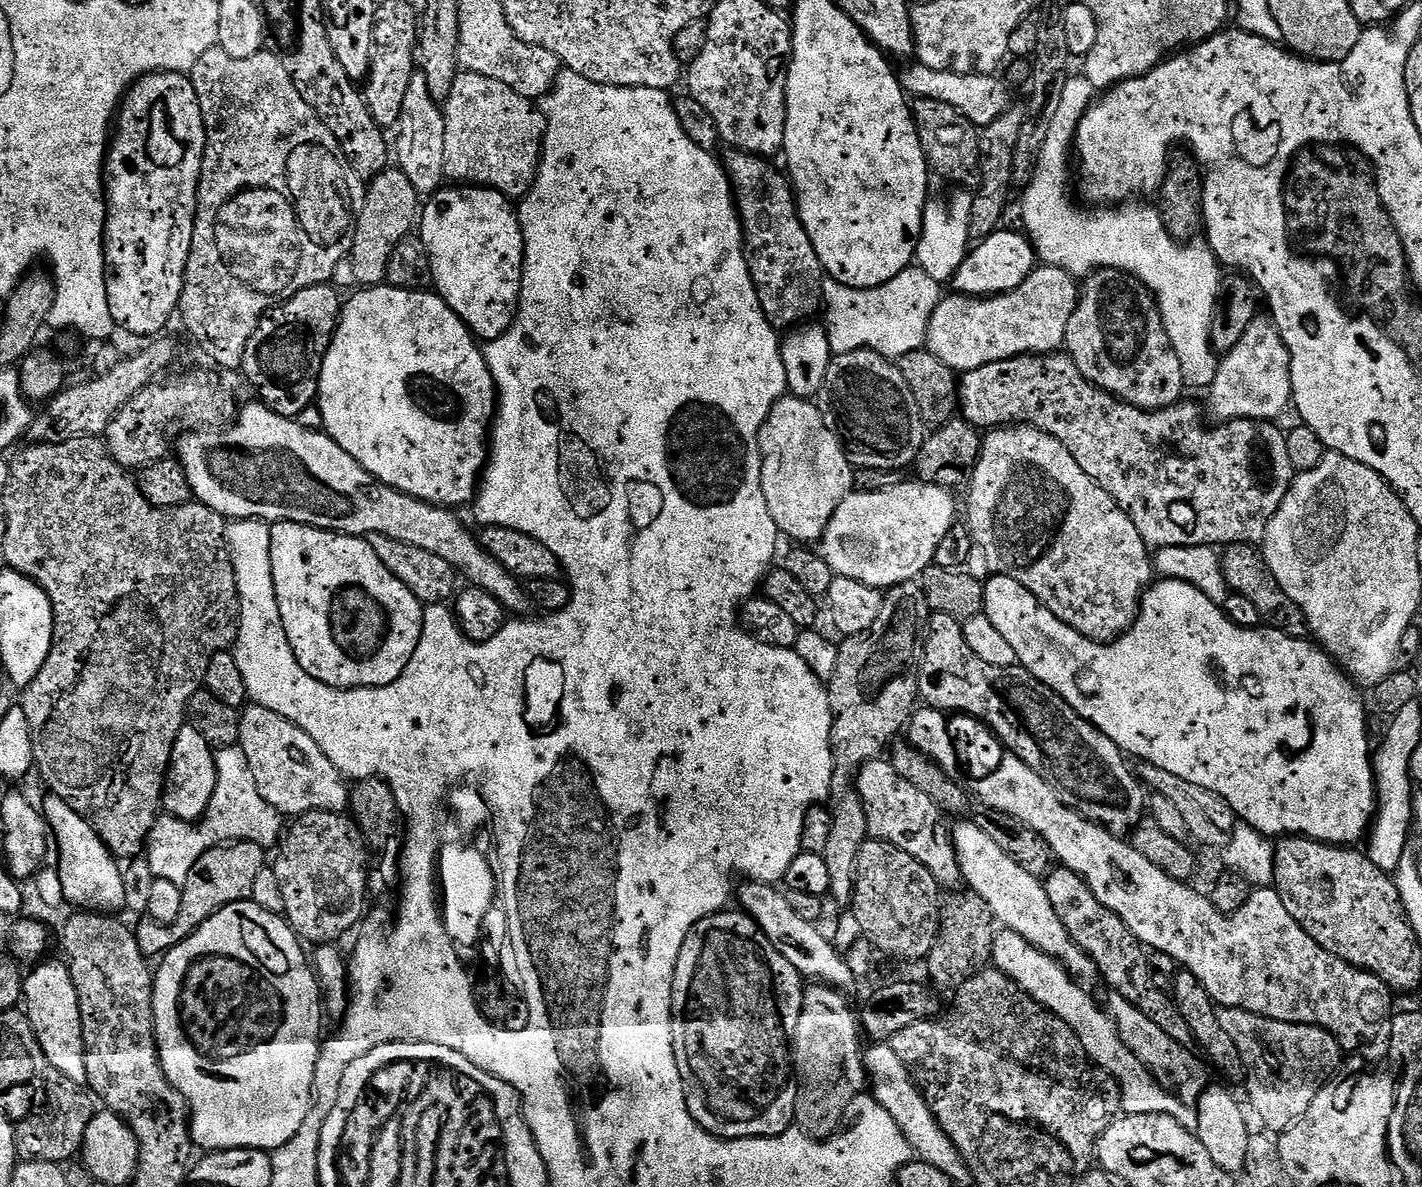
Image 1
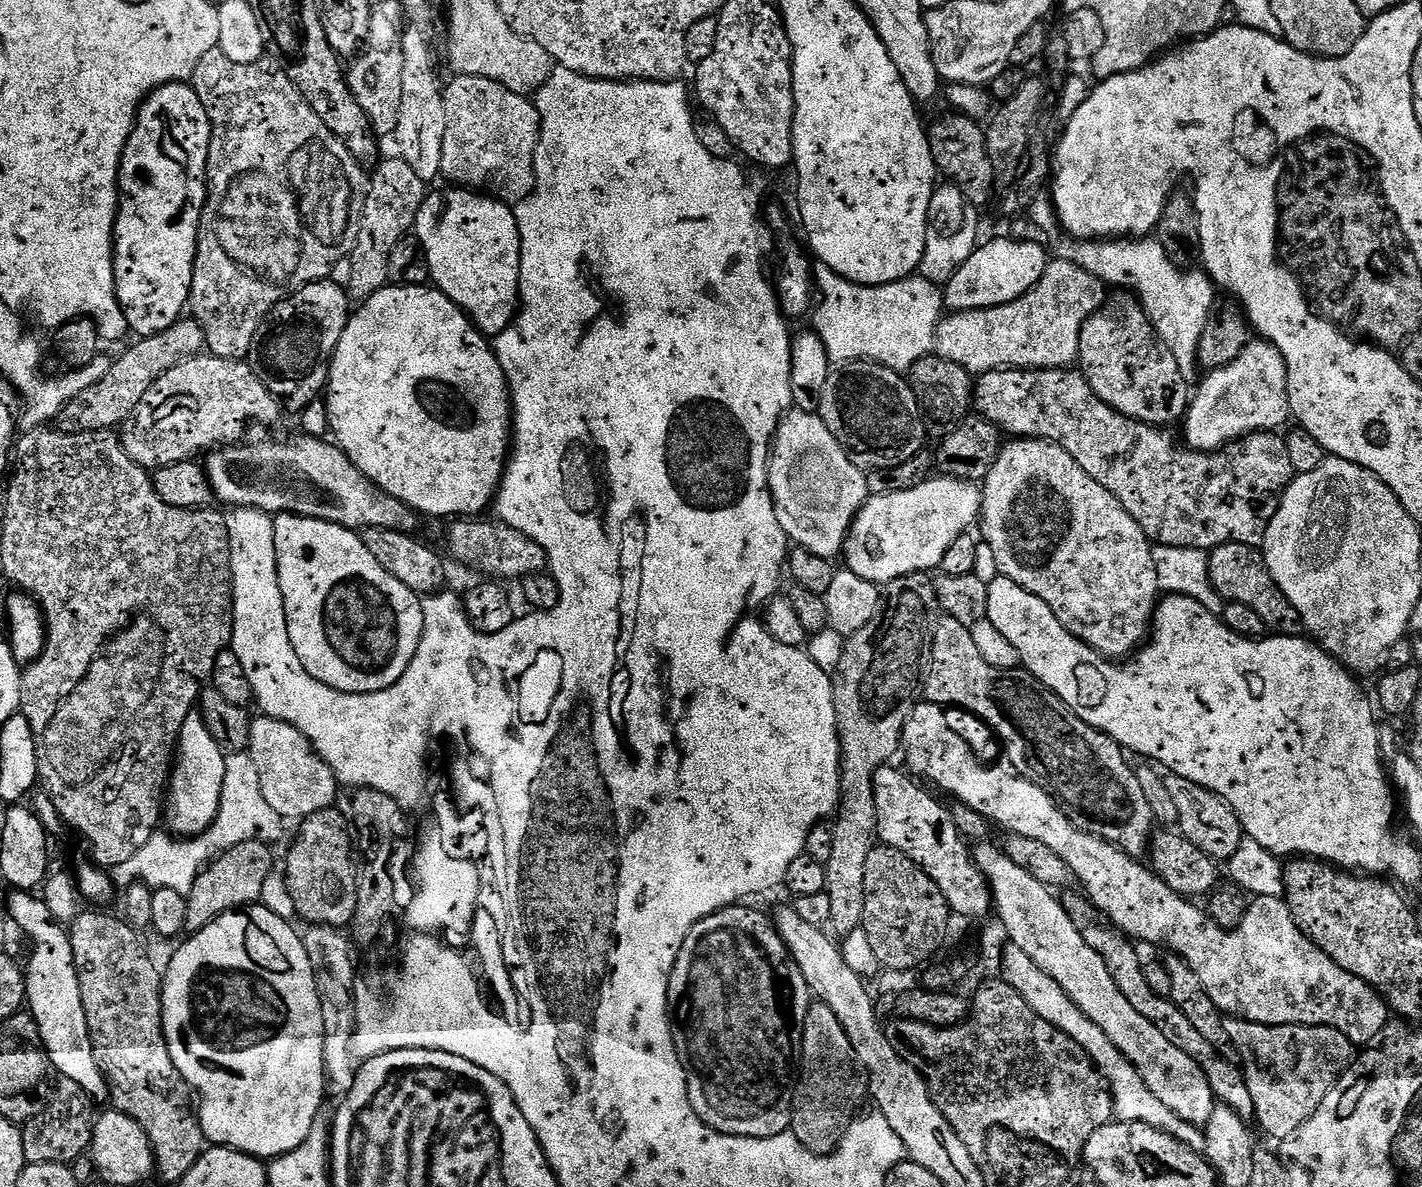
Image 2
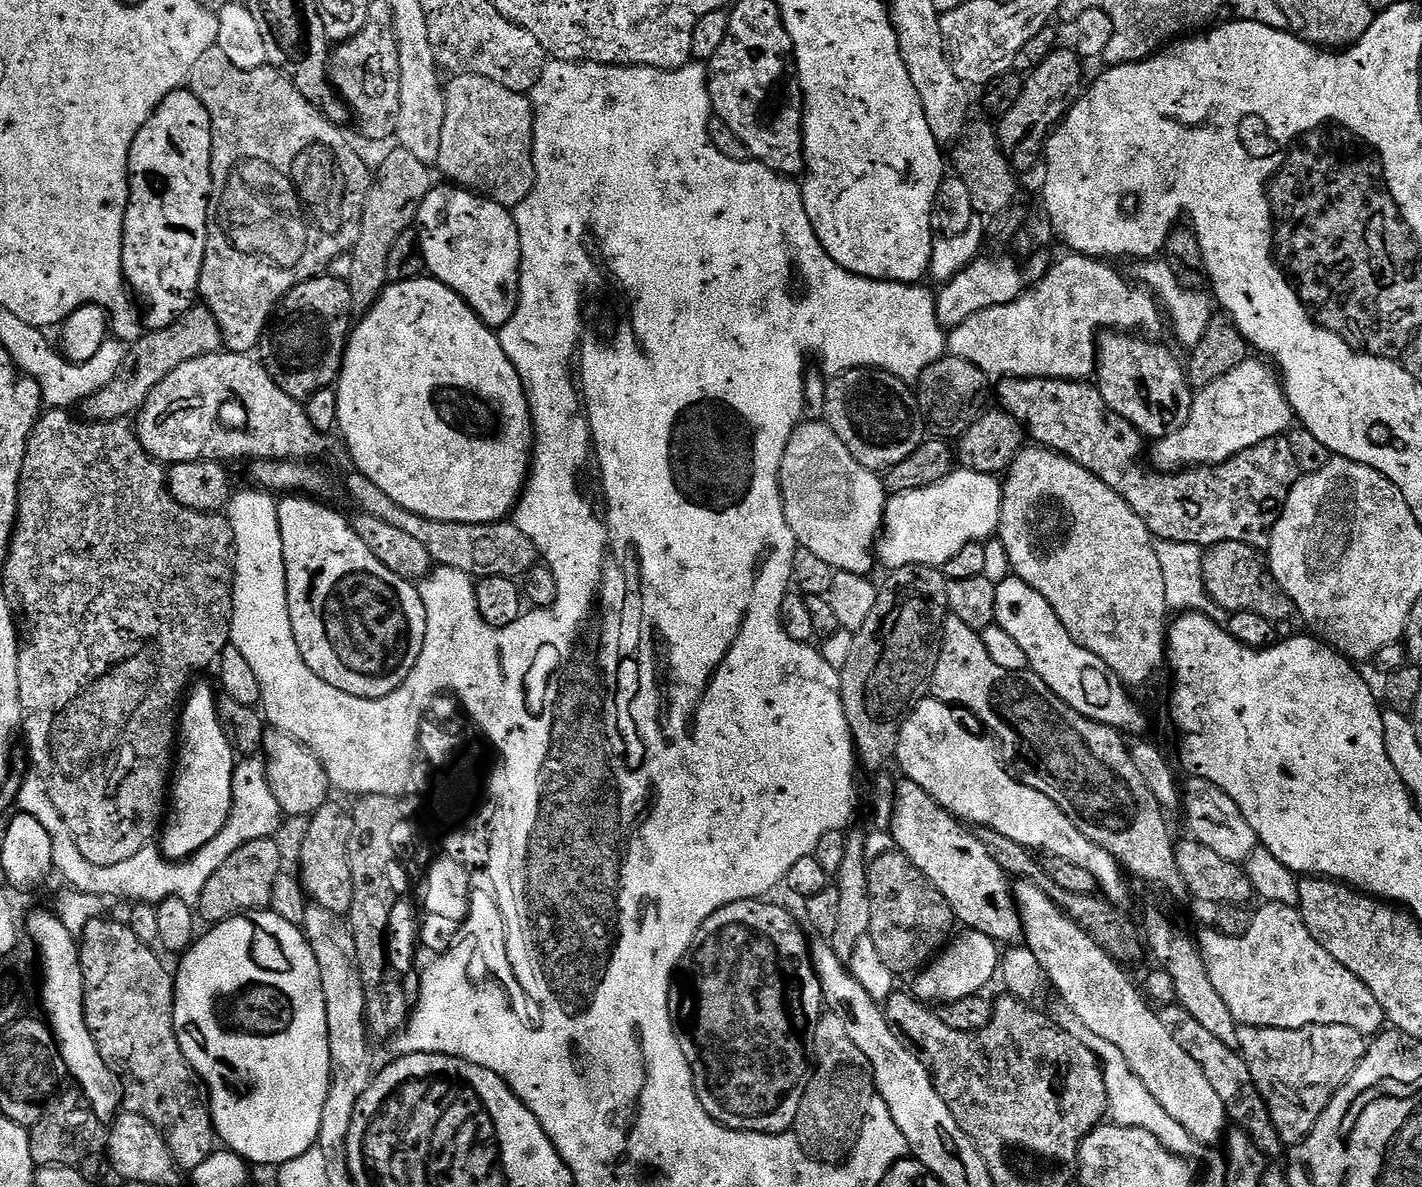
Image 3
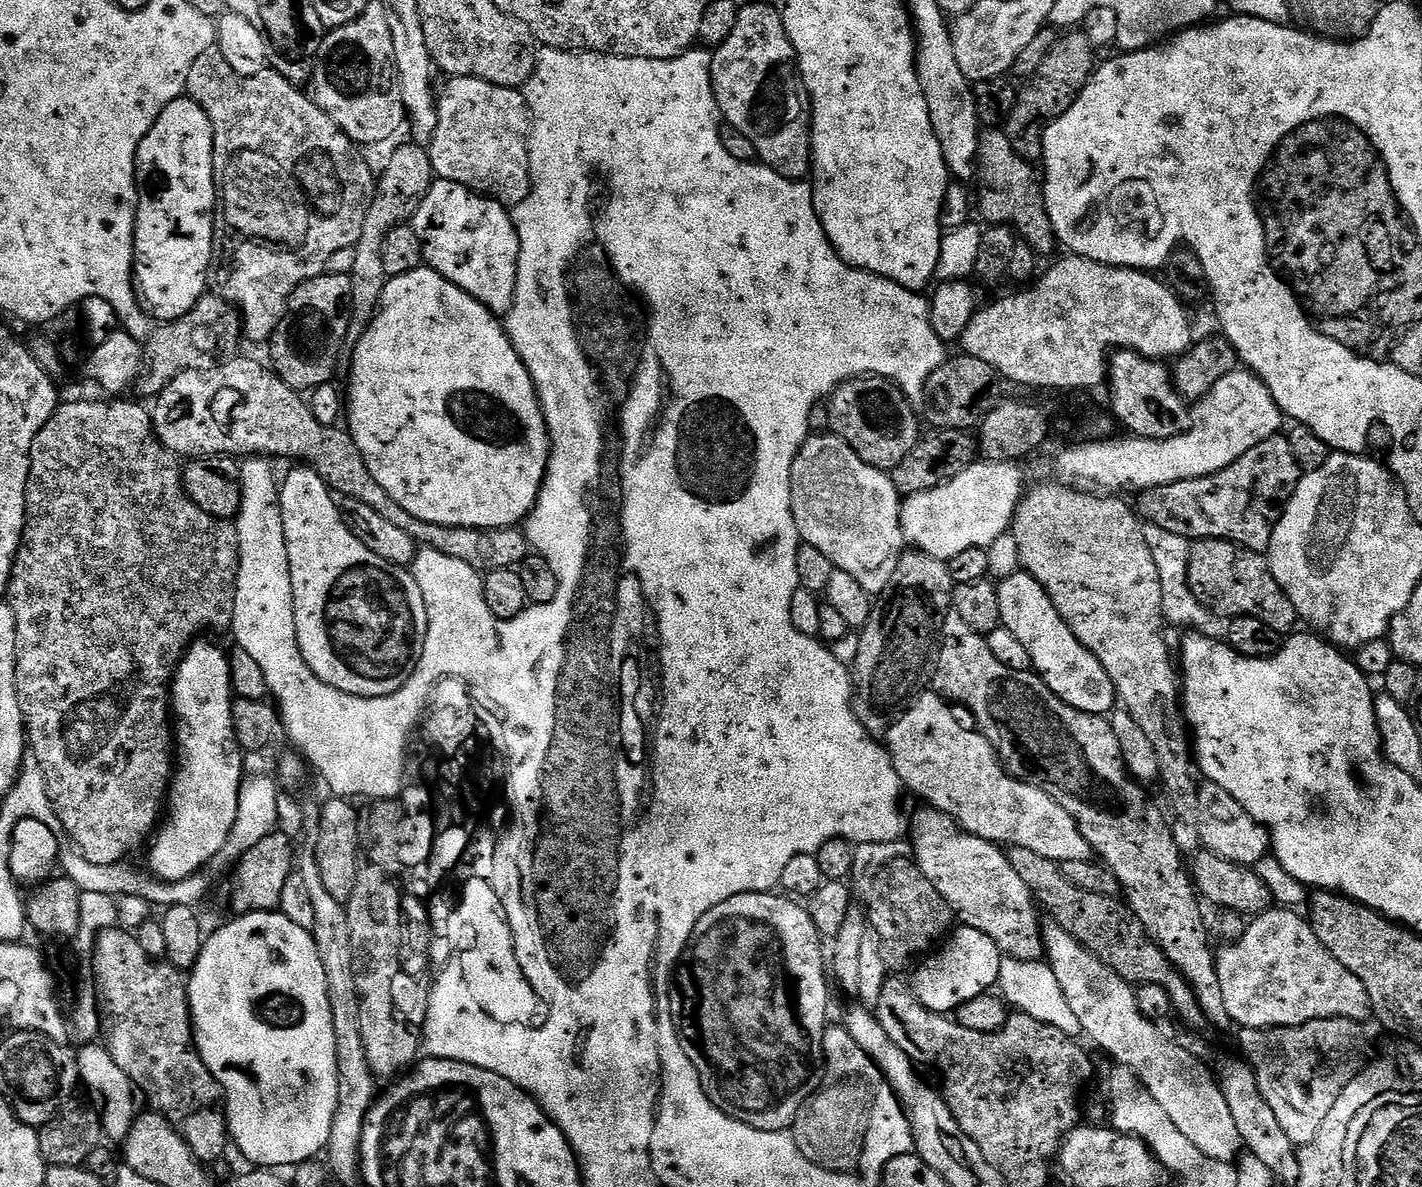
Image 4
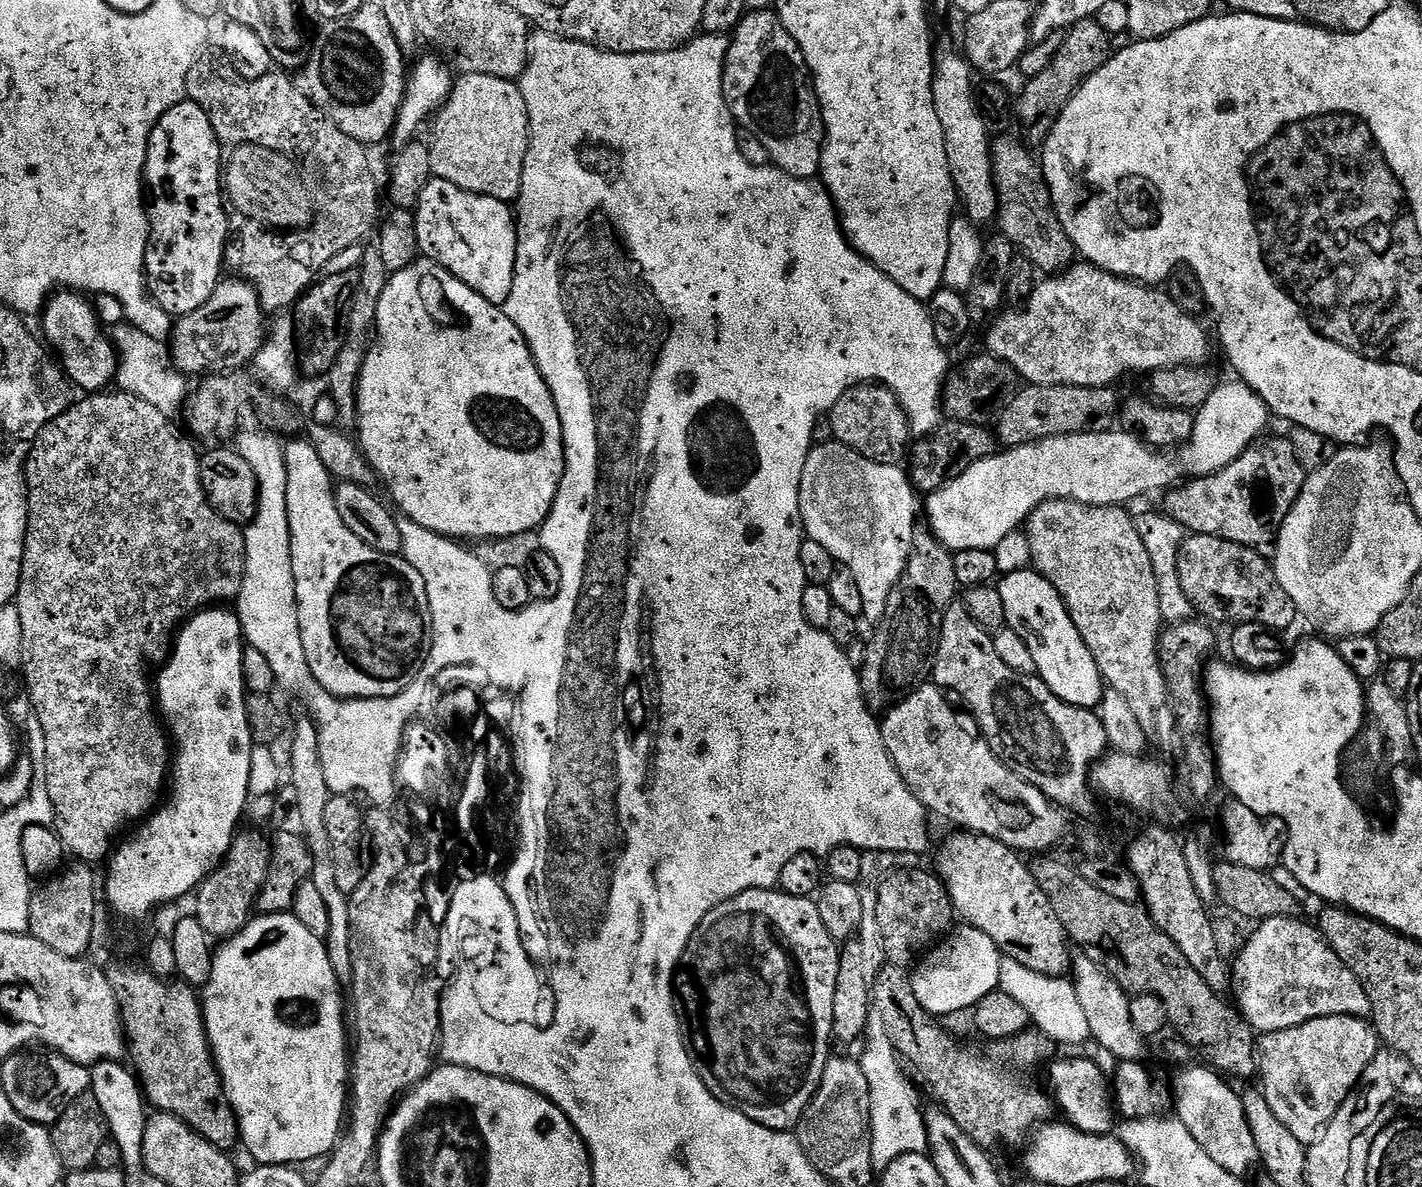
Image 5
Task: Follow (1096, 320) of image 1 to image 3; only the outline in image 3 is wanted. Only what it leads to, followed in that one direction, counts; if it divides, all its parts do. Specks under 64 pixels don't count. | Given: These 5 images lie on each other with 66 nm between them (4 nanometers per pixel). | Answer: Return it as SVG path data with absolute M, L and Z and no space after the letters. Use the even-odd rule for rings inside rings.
M1128 330L1101 331L1096 341L1094 380L1106 406L1122 414L1145 438L1166 438L1182 430L1190 418L1194 389L1185 375L1185 365L1176 361L1170 349L1159 348L1143 335Z

